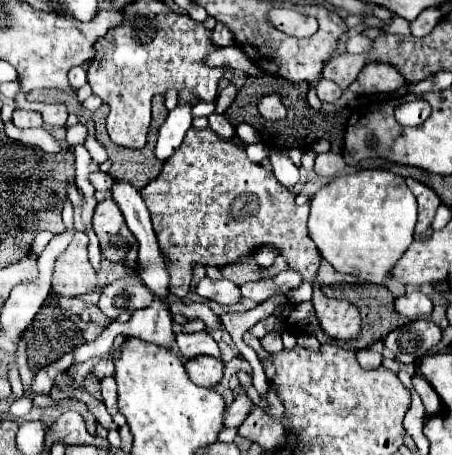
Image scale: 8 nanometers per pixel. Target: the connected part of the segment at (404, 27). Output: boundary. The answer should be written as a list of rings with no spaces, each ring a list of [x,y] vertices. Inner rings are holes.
[[[395,16],[393,22],[391,22],[389,26],[385,26],[383,30],[389,32],[389,34],[411,34],[411,30],[409,30],[409,22],[407,22],[405,18],[399,18],[399,16]]]

